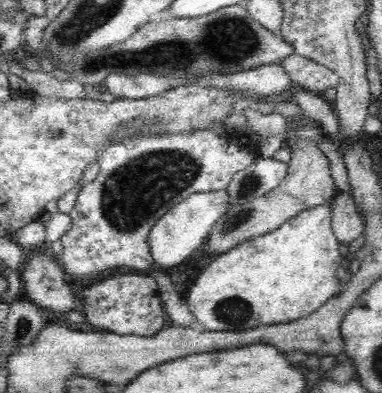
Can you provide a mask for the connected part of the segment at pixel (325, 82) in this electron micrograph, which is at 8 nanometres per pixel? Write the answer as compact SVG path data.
M299 54L288 55L281 66L289 74L291 85L301 89L318 92L339 85L337 72Z

